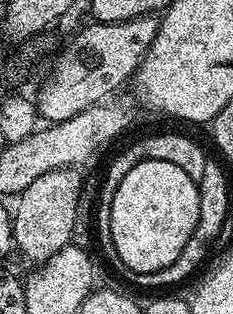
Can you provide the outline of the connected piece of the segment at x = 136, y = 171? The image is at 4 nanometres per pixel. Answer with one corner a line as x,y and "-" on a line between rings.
144,160
120,180
120,188
112,196
110,205
110,227
112,228
112,244
118,253
117,261
123,262
134,274
162,274
184,252
184,244
188,244
188,236
196,228
196,220
200,216
200,196
198,183
181,168
176,168
168,160

